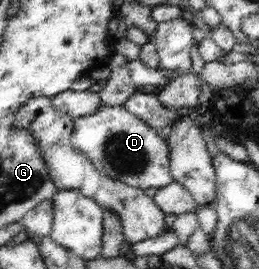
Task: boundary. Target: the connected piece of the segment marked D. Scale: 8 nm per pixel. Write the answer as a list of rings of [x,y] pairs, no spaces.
[[[102,104],[98,110],[73,121],[72,146],[90,158],[100,175],[144,192],[175,182],[170,173],[170,147],[166,139],[142,119],[128,112],[124,105]]]

